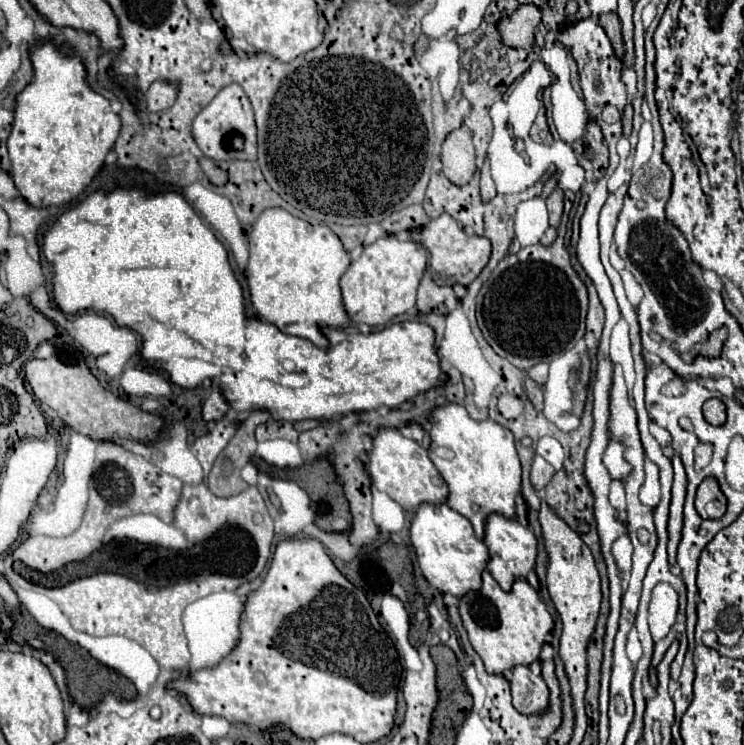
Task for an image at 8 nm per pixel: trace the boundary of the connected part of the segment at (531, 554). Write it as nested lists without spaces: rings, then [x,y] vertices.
[[[492,514],[492,516],[488,516],[488,522],[486,522],[486,540],[484,542],[486,542],[488,552],[490,552],[488,572],[494,576],[494,580],[502,588],[506,588],[506,592],[510,592],[514,580],[528,578],[530,570],[536,564],[538,542],[536,542],[536,536],[526,526],[522,526],[518,520],[508,520],[508,518],[502,518],[498,514]]]

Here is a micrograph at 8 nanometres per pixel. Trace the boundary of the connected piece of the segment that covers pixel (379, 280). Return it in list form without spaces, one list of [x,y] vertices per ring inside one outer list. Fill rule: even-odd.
[[[400,230],[397,236],[386,236],[364,246],[362,256],[350,264],[340,280],[344,308],[352,322],[370,326],[386,324],[398,314],[408,312],[416,304],[416,290],[428,264],[428,252],[411,239],[411,230]]]

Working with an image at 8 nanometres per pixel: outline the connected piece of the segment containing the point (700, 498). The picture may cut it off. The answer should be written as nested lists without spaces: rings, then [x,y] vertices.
[[[708,476],[696,492],[696,510],[702,518],[722,518],[726,514],[726,496],[712,476]]]

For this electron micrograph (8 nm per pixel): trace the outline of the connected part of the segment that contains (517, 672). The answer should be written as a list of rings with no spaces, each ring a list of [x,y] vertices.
[[[516,666],[512,670],[512,702],[522,714],[544,714],[550,708],[550,692],[542,676],[534,676],[528,666]]]

